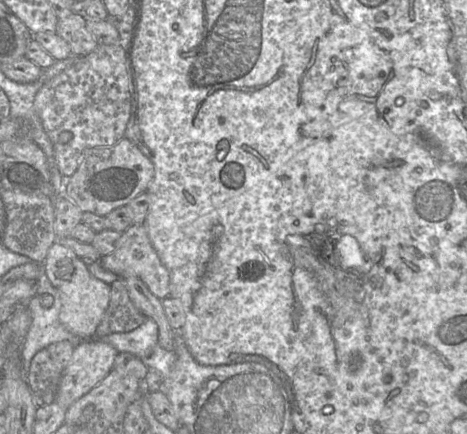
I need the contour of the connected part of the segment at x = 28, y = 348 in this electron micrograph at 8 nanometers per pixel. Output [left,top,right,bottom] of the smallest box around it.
[21,264,84,374]

